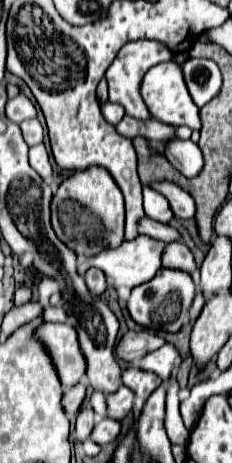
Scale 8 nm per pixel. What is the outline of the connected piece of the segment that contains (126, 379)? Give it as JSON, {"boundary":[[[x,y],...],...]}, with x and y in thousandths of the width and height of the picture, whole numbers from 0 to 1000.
{"boundary":[[[547,795],[530,803],[530,829],[556,834],[565,842],[582,842],[591,860],[582,860],[582,877],[573,877],[573,894],[582,907],[599,903],[599,890],[625,873],[625,864],[642,860],[642,851],[685,834],[694,821],[677,821],[677,812],[659,812],[659,803],[608,803],[599,795]]]}

